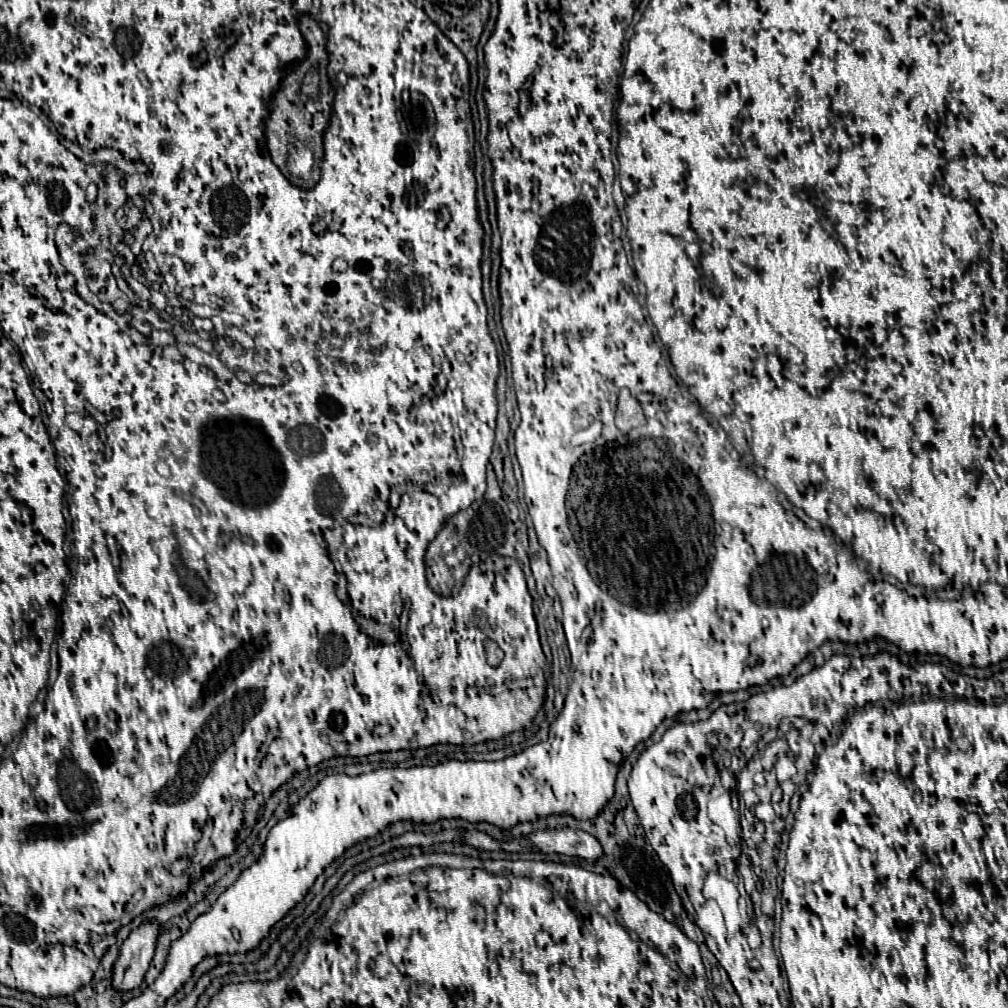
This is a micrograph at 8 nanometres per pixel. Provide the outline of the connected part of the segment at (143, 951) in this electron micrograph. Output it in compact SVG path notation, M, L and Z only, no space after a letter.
M144 922L130 932L120 946L120 956L114 964L114 988L132 990L142 984L142 978L152 962L160 926L156 922Z

